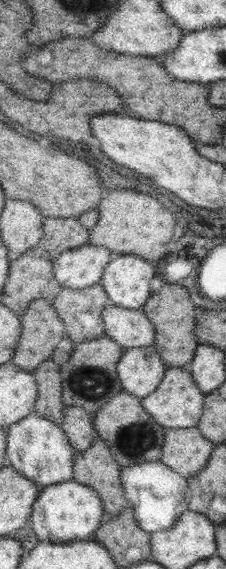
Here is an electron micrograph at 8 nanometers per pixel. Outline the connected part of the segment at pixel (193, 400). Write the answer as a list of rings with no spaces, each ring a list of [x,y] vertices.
[[[168,367],[166,377],[154,393],[142,399],[146,411],[166,429],[186,429],[197,427],[205,410],[206,392],[194,381],[191,370],[187,367]]]

